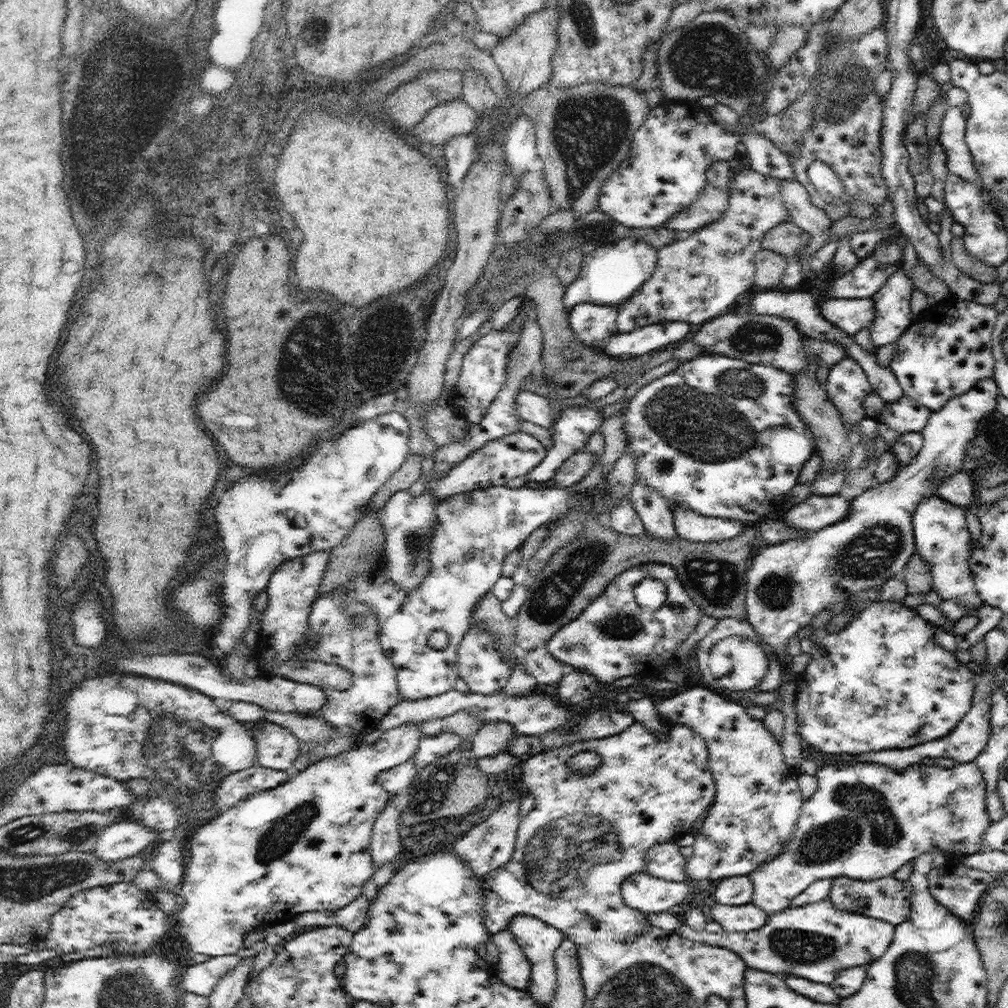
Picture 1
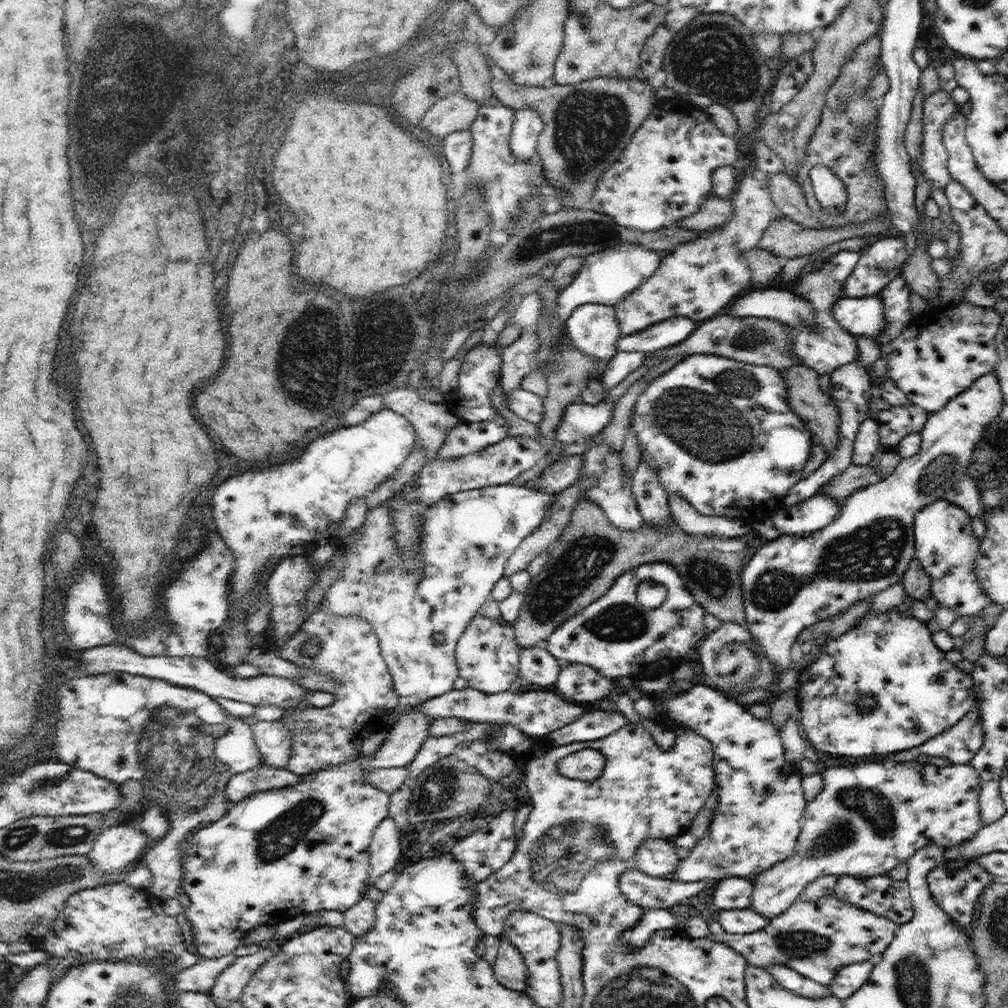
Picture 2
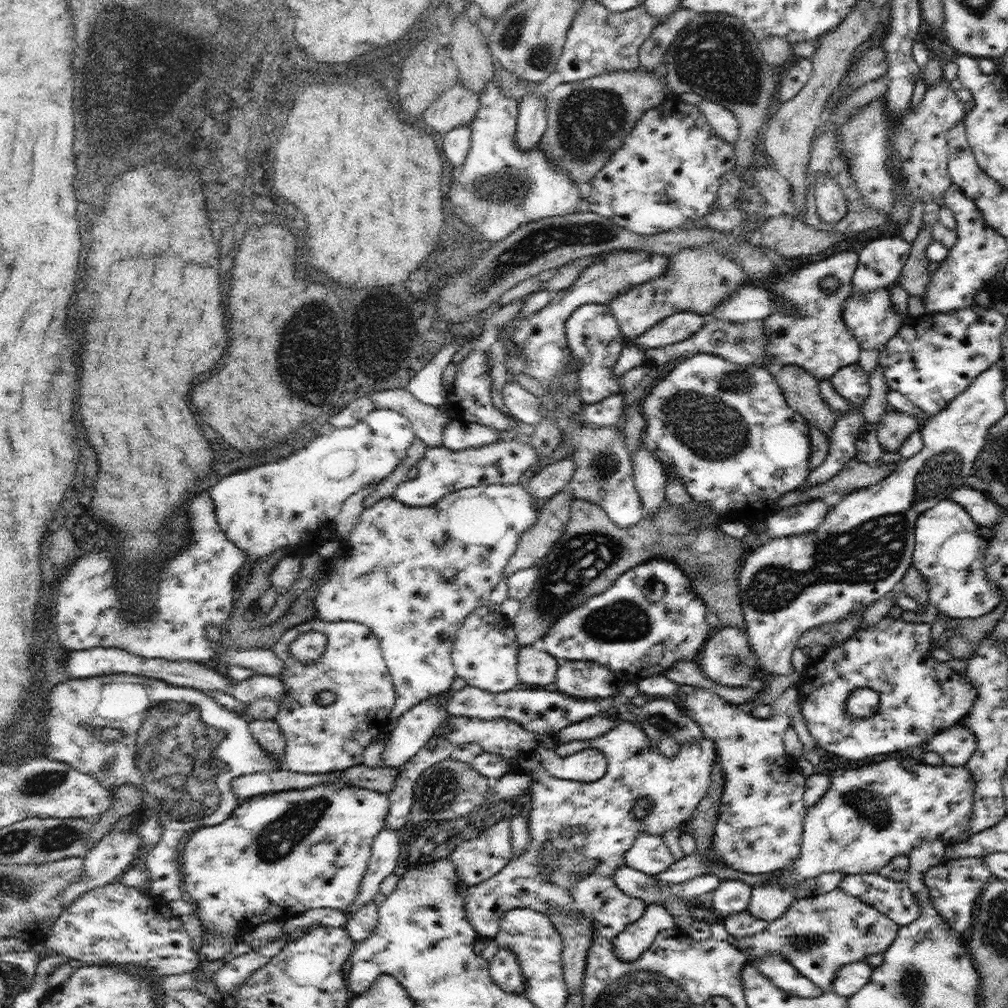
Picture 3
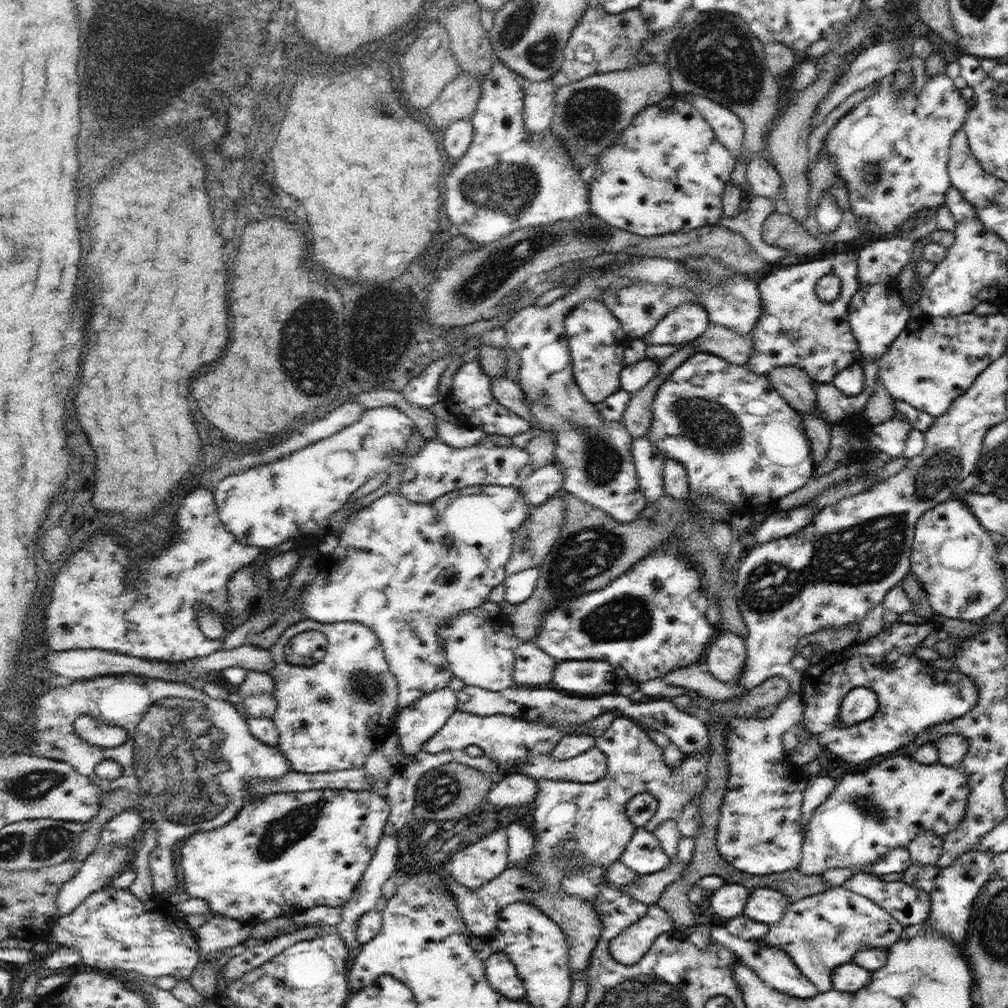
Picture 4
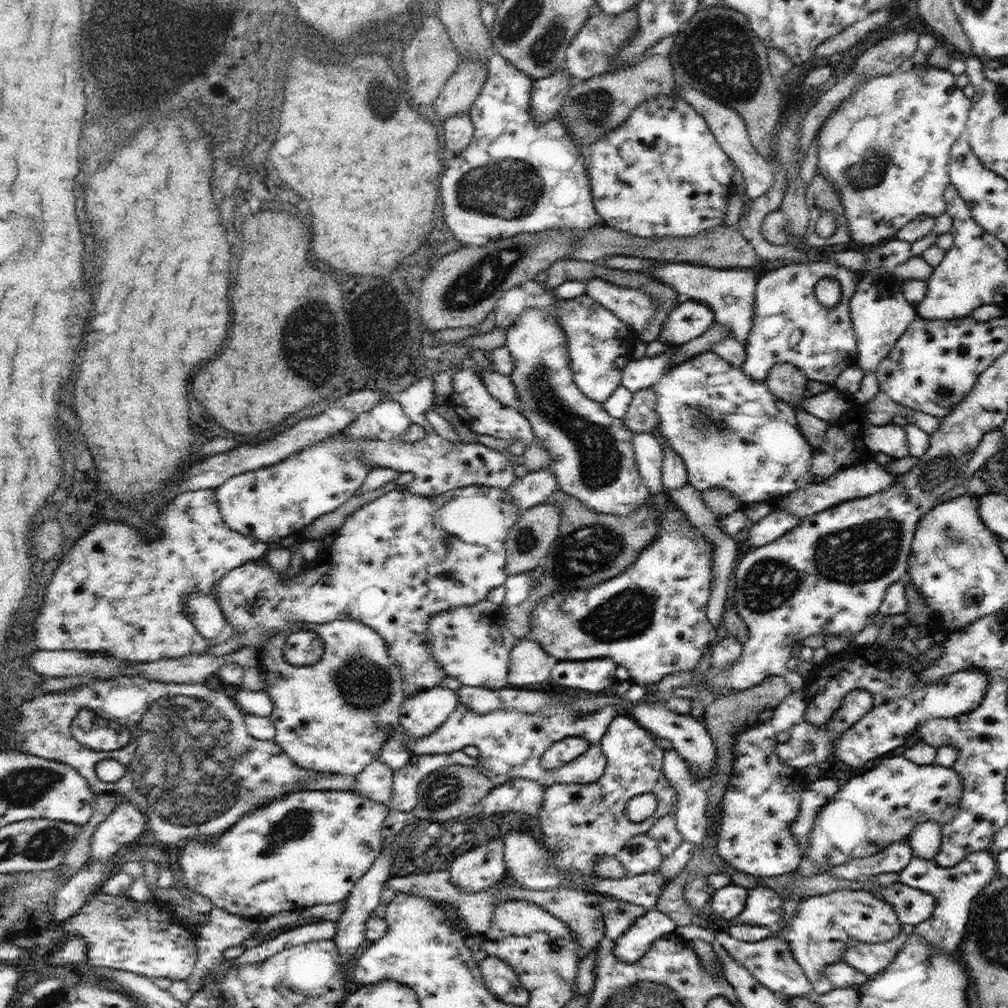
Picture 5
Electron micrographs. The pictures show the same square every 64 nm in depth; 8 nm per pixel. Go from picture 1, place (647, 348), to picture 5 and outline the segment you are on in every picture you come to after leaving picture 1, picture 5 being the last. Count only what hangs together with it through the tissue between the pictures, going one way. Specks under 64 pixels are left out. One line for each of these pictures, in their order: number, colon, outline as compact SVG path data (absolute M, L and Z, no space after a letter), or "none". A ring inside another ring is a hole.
2: M667 318L659 324L647 326L635 334L621 336L617 340L617 352L643 352L651 354L657 350L665 350L687 340L697 330L697 322L693 318Z
3: M677 312L669 318L663 318L645 334L633 338L633 346L649 350L649 348L665 348L669 344L677 344L683 340L689 340L697 330L701 330L705 324L705 316L695 312Z
4: M681 304L663 316L655 328L643 336L647 346L681 346L699 338L711 324L709 314L703 306Z
5: M697 300L679 302L677 308L669 314L669 318L665 318L657 340L669 346L681 346L701 336L713 324L715 324L715 318L707 304Z

